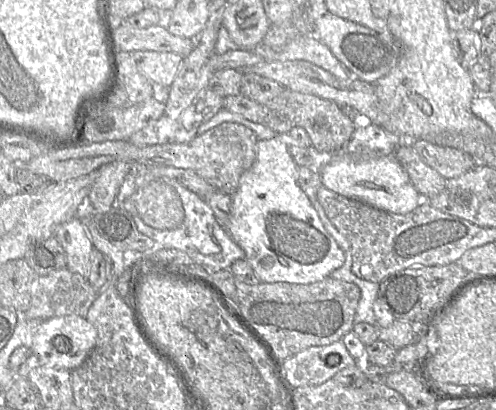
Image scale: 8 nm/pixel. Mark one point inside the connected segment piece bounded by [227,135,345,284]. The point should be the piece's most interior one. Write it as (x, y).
(272, 220)

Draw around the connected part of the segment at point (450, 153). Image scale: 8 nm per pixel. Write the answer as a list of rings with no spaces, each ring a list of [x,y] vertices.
[[[425,139],[412,140],[411,143],[421,159],[446,179],[459,177],[476,166],[472,156],[460,149]]]

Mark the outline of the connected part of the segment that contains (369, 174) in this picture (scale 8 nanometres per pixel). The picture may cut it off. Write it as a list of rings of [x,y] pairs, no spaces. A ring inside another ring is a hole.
[[[343,149],[332,153],[329,162],[320,170],[320,178],[323,186],[341,196],[394,214],[408,214],[422,203],[422,195],[394,155],[358,159]]]

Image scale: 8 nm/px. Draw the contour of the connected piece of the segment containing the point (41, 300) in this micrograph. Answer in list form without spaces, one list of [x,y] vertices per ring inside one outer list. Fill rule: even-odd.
[[[65,267],[46,276],[37,277],[29,306],[24,313],[20,314],[29,319],[43,321],[66,315],[78,315],[85,318],[97,295],[98,291],[93,289],[84,276],[72,273]]]

